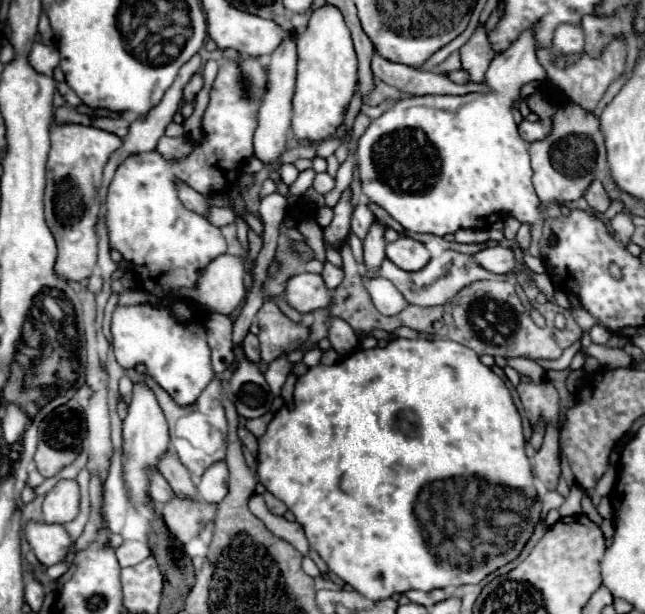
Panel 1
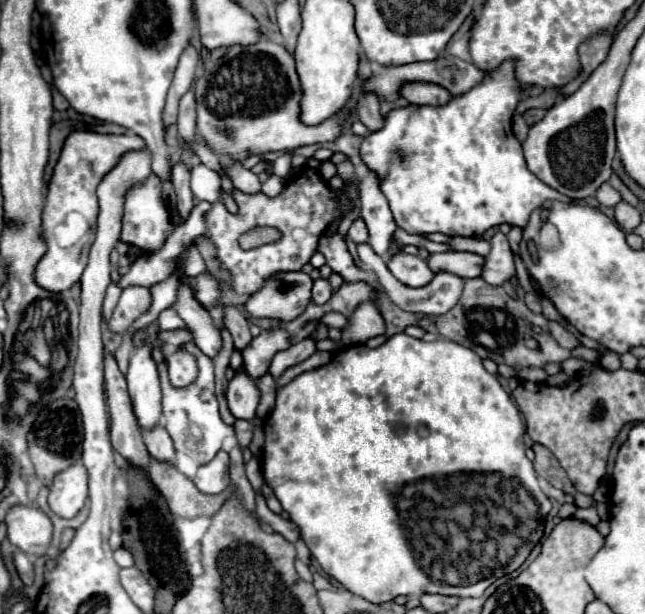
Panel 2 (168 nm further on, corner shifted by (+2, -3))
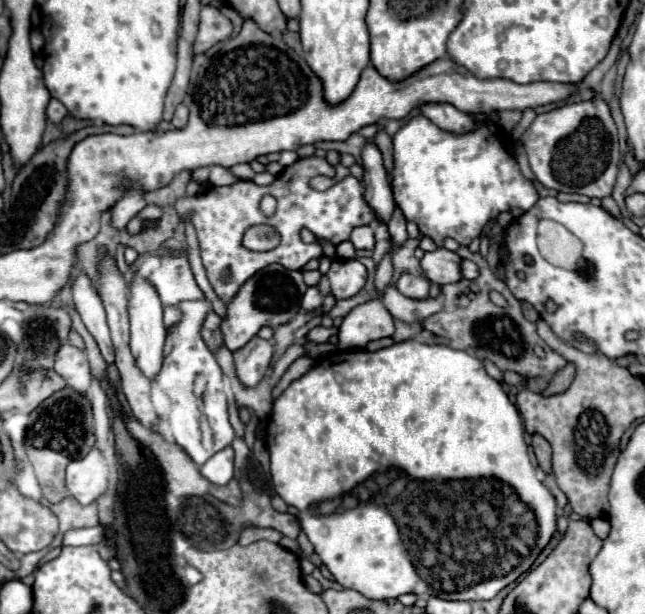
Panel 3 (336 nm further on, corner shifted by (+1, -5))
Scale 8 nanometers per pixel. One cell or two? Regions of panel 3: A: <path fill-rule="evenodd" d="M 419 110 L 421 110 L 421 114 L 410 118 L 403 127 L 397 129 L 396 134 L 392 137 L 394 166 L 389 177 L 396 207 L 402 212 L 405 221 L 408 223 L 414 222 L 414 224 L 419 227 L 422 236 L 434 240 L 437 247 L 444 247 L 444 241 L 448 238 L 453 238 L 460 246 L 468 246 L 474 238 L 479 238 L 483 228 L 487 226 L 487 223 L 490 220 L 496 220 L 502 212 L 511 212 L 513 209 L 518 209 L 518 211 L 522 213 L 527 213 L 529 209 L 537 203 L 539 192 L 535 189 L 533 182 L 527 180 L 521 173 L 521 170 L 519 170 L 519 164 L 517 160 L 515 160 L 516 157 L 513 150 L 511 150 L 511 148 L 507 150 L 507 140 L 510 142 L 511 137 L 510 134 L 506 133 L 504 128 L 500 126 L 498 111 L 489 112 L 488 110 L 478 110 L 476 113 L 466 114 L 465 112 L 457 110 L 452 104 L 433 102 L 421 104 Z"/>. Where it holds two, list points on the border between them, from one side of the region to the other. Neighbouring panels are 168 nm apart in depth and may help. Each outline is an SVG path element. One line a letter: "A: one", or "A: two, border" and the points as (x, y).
A: two, border (470, 114), (471, 125), (461, 132), (441, 128), (428, 117), (421, 115)

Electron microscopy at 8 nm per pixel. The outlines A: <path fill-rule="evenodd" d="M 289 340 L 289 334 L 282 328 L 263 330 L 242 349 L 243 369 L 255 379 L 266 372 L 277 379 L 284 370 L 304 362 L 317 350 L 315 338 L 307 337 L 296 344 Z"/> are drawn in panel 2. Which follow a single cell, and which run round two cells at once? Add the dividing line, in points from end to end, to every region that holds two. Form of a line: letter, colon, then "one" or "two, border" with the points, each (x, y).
A: two, border (291, 345), (280, 350), (271, 359), (268, 366), (269, 371)

